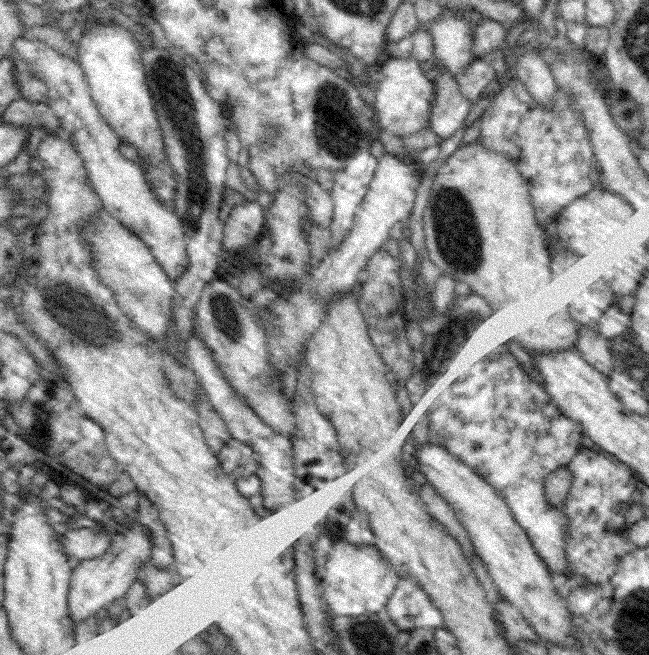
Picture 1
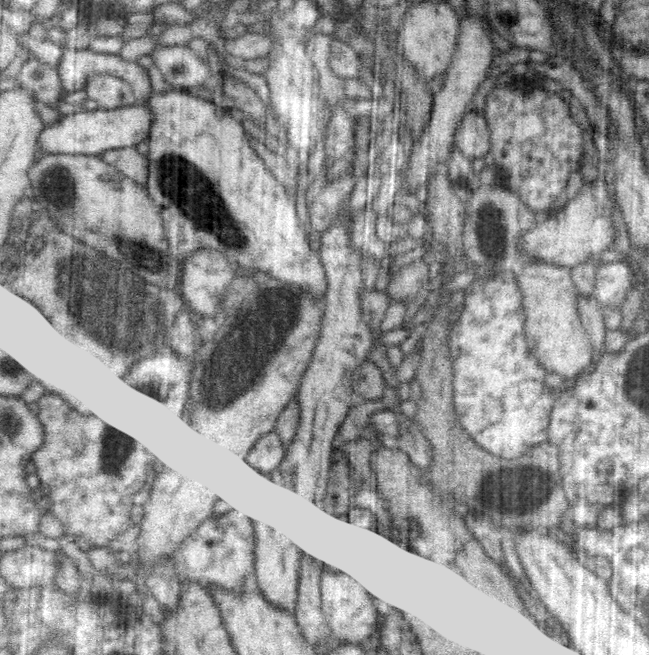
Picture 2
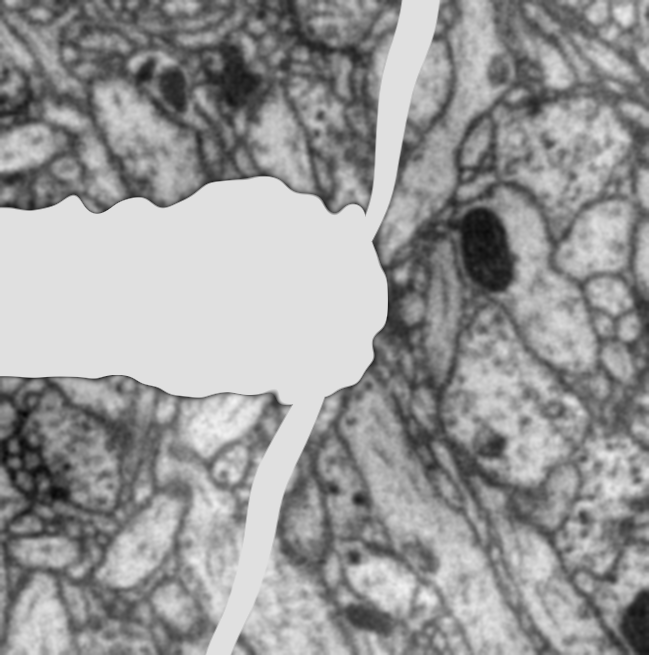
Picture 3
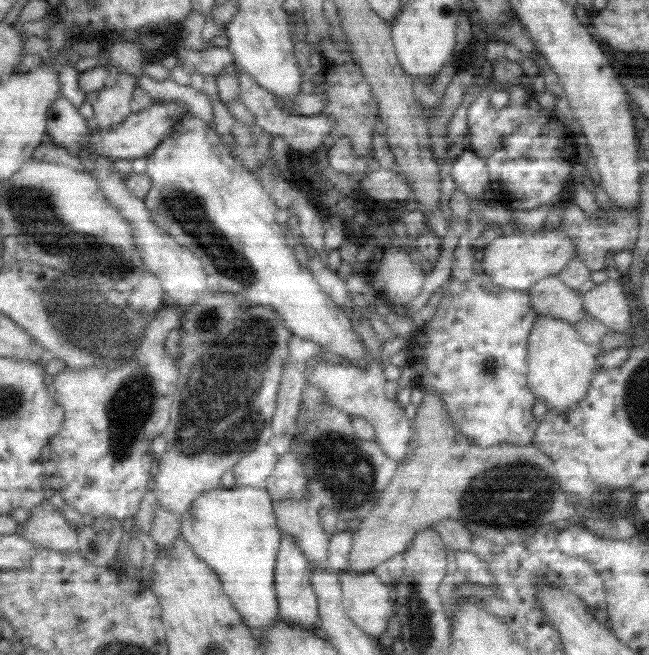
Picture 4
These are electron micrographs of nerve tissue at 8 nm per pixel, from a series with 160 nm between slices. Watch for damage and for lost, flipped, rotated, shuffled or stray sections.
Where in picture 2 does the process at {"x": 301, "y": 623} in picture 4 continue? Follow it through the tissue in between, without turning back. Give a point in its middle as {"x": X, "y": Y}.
{"x": 325, "y": 395}

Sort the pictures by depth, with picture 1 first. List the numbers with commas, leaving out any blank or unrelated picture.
1, 3, 2, 4

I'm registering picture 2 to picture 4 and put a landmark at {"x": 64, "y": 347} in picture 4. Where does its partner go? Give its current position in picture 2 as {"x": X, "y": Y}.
{"x": 78, "y": 326}

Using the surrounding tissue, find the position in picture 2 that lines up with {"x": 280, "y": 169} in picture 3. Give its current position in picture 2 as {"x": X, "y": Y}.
{"x": 302, "y": 156}

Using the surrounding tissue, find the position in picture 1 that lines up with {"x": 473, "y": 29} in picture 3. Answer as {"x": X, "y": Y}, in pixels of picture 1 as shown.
{"x": 447, "y": 15}

